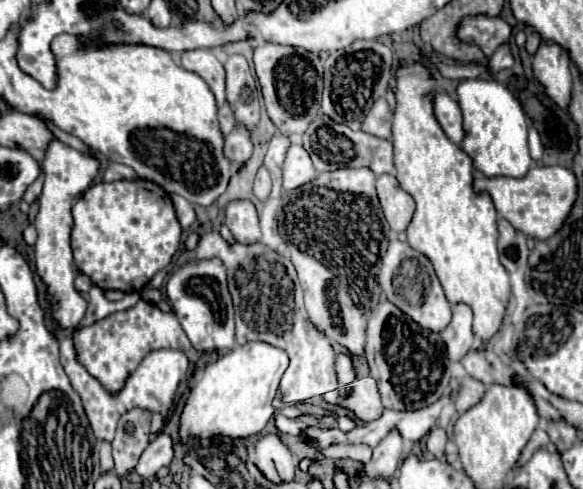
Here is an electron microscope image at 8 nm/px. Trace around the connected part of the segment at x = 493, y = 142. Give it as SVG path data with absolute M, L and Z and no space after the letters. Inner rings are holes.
M464 79L456 87L462 105L466 139L462 149L472 157L474 167L486 177L522 177L532 167L528 148L529 120L520 101L496 79Z

